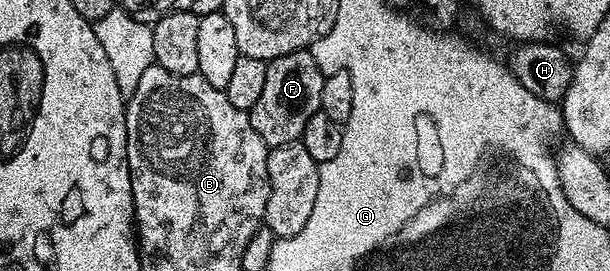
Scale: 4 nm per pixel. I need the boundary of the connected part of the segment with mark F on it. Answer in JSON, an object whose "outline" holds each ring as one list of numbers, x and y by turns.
{"outline":[[309,49,279,55,266,64,265,70,267,83,263,83,263,92,259,95,255,107,248,110,251,126,269,147,300,142,303,127,307,127,307,119,321,112,321,96,326,74,319,71]]}

